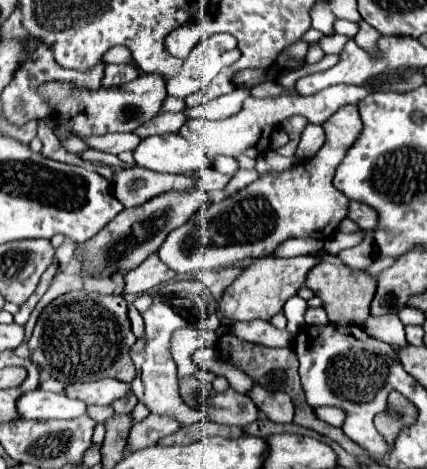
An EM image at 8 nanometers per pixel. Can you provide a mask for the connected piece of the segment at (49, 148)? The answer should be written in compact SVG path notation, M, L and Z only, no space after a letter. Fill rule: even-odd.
M44 121L38 123L38 137L44 143L44 147L42 147L42 155L44 157L54 159L54 161L62 161L62 163L70 163L70 165L78 165L78 167L84 165L84 161L78 155L68 153L64 147L60 147L62 143L58 141L58 137L54 135L54 131Z

